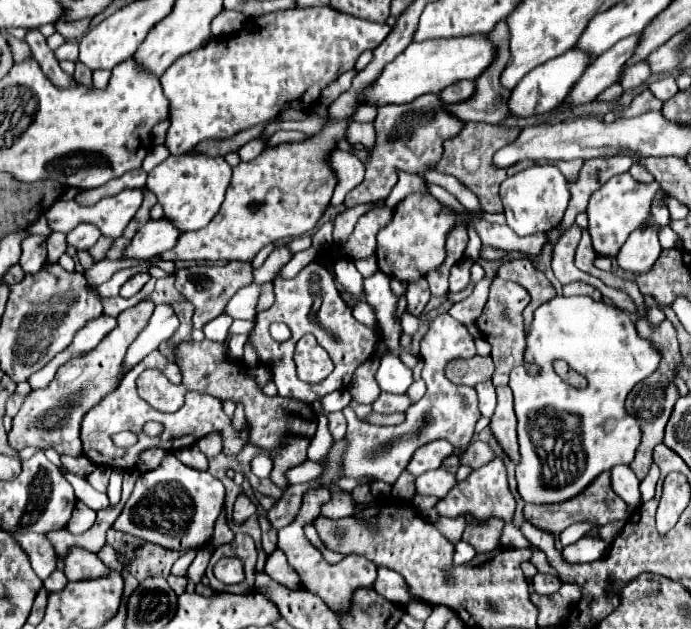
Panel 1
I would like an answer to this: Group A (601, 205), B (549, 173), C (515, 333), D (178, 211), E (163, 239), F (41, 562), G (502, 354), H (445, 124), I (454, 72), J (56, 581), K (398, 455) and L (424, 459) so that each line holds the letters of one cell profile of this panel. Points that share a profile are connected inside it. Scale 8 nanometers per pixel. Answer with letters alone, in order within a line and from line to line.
A
B
C G
D
E
F
H
I
J
K
L

